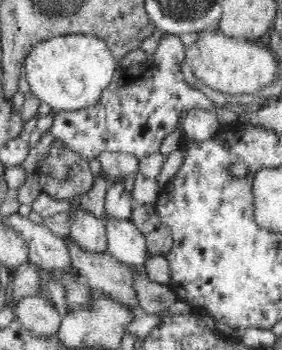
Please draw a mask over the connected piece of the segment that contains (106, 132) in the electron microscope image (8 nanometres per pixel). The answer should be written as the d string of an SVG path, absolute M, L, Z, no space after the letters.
M158 33L155 52L128 60L128 64L120 68L116 84L104 89L101 100L94 107L55 113L49 129L54 140L59 140L65 148L88 161L103 151L127 152L142 160L159 152L164 137L181 128L181 120L188 112L208 110L220 120L229 108L224 108L224 104L214 104L212 96L204 94L200 104L200 88L193 88L188 84L188 76L184 76L185 48L188 44L184 44L180 35Z

